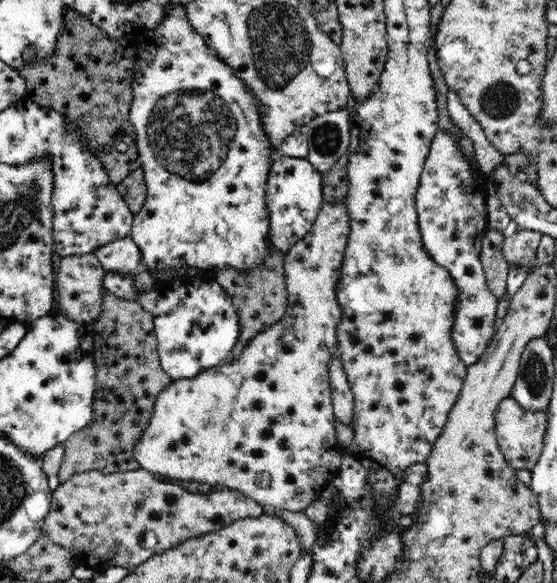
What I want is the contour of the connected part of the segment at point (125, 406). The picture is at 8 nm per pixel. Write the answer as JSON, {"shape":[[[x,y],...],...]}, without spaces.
{"shape":[[[106,293],[102,316],[90,325],[96,368],[94,417],[87,427],[73,432],[63,443],[60,484],[73,475],[92,470],[109,474],[139,469],[139,463],[133,458],[133,445],[153,416],[157,397],[174,381],[160,365],[153,316],[137,300],[129,300],[129,296],[128,293],[117,298]]]}

